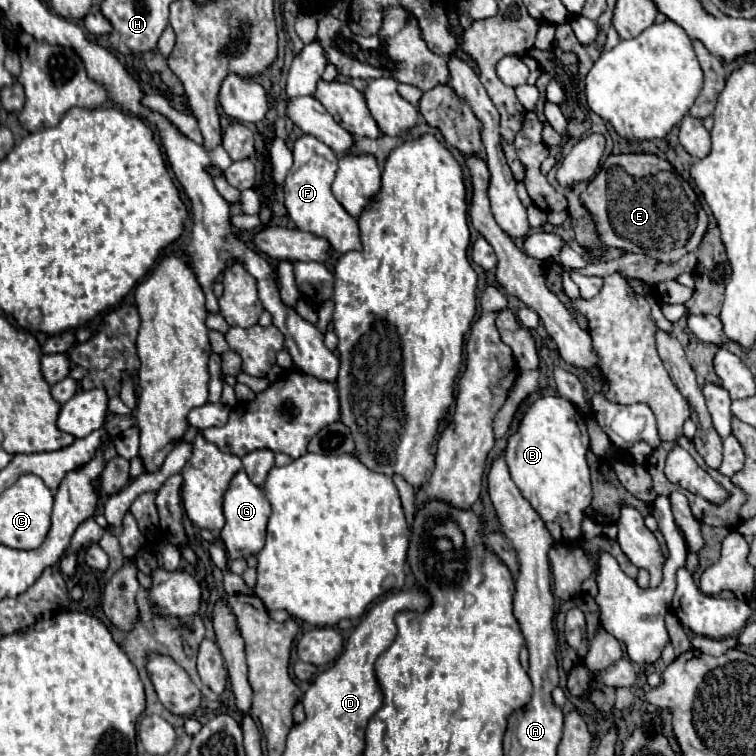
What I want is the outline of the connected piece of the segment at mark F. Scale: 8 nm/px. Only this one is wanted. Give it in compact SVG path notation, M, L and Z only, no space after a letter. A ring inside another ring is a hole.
M304 134L294 142L292 148L294 154L294 166L290 168L286 176L284 186L284 198L286 198L286 210L290 220L304 232L312 232L316 236L322 236L330 240L332 250L338 254L346 254L350 250L360 250L360 236L358 236L358 222L340 206L340 202L334 198L330 186L336 176L336 154L318 138Z

